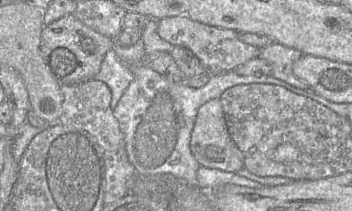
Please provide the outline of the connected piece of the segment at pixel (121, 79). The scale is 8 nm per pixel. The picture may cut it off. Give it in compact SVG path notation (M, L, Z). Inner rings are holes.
M114 45L107 52L95 78L104 82L111 91L111 109L113 110L134 79L132 69L117 56Z

